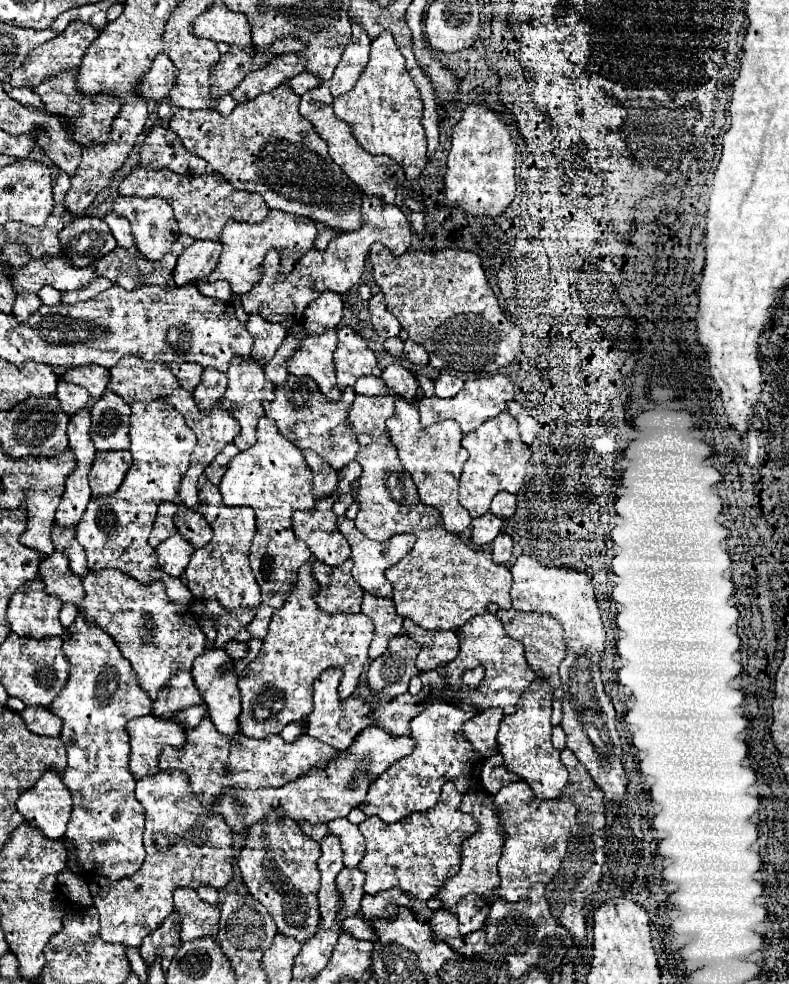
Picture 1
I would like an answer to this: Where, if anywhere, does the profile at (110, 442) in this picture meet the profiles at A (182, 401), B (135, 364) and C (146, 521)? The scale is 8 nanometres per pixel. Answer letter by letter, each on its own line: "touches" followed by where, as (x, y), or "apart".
A: apart
B: touches (119, 396)
C: touches (129, 427)

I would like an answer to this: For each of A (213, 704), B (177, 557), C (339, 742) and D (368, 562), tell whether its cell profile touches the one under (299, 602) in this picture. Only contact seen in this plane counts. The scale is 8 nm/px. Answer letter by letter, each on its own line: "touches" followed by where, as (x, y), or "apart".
A: touches (240, 704)
B: apart
C: touches (336, 689)
D: apart

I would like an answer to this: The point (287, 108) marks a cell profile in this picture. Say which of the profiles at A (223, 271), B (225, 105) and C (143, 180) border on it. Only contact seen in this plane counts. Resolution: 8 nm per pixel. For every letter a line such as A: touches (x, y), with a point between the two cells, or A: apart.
A: touches (294, 213)
B: touches (223, 114)
C: touches (241, 189)

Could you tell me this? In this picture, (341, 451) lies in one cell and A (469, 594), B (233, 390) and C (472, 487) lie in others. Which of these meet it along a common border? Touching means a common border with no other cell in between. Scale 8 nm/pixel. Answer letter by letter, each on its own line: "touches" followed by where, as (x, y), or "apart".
A: touches (352, 427)
B: touches (268, 400)
C: apart

